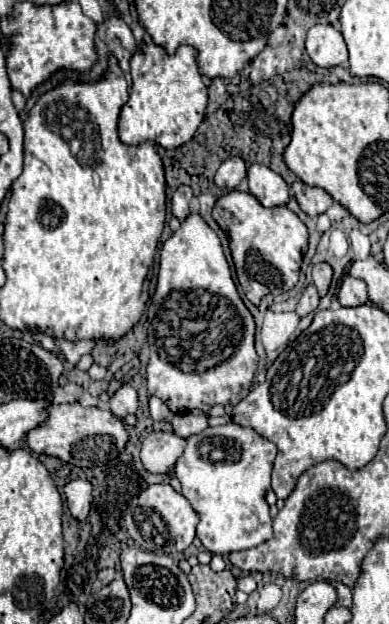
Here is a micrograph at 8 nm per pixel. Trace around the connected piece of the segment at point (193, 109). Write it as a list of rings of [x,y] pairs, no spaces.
[[[145,41],[139,51],[135,51],[131,59],[133,85],[119,117],[119,139],[125,145],[151,141],[163,149],[177,149],[193,139],[205,119],[207,107],[207,87],[203,85],[195,57],[197,51],[189,45],[181,45],[171,57],[153,41]]]

